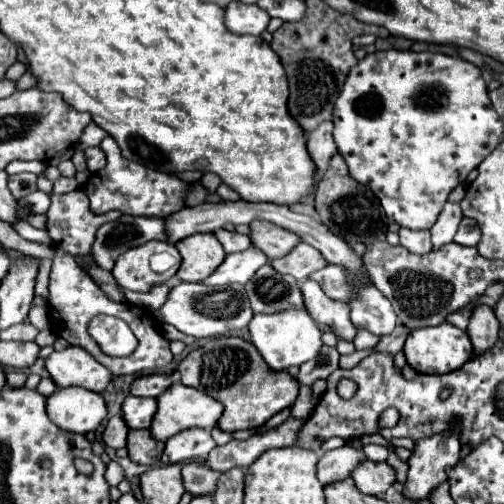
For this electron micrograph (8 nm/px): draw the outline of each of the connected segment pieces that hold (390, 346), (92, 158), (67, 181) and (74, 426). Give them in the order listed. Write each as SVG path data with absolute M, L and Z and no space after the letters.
M398 322L396 328L392 330L392 334L382 336L382 340L380 340L380 344L376 346L376 350L378 350L378 352L390 352L390 354L396 354L396 352L402 350L402 346L404 346L408 334L410 334L410 330L408 330L404 324Z
M96 146L96 148L86 148L86 164L90 172L98 172L102 170L102 166L106 166L106 156L104 152Z
M62 176L62 178L58 178L58 180L54 182L54 194L66 194L66 192L72 192L72 190L76 190L76 188L78 188L78 184L76 184L74 178Z
M60 388L48 398L50 420L70 432L86 434L106 418L104 398L86 388Z

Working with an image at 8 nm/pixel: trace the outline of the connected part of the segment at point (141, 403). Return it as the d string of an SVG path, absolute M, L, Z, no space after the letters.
M128 396L122 404L122 416L130 428L150 428L154 414L156 414L154 398Z

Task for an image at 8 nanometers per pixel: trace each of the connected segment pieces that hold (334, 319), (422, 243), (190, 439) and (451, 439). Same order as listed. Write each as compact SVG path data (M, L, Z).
M306 280L300 284L300 292L304 298L304 306L308 314L322 324L328 324L340 338L352 340L356 334L356 328L350 320L350 306L346 302L338 302L328 298L320 284L314 280Z
M400 228L400 244L416 254L430 252L430 232L428 230L408 230Z
M182 430L166 442L166 450L162 454L164 464L182 464L188 460L204 460L206 454L216 446L214 438L208 430Z
M458 432L436 434L416 442L408 460L408 480L404 482L402 496L410 502L426 500L430 492L448 480L446 468L456 466L460 460Z

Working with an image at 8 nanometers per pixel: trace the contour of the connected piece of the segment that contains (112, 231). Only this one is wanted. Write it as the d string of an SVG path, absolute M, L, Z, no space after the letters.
M122 216L120 220L98 228L92 244L92 258L100 268L112 270L120 254L142 246L148 240L166 240L166 234L162 234L162 218Z

